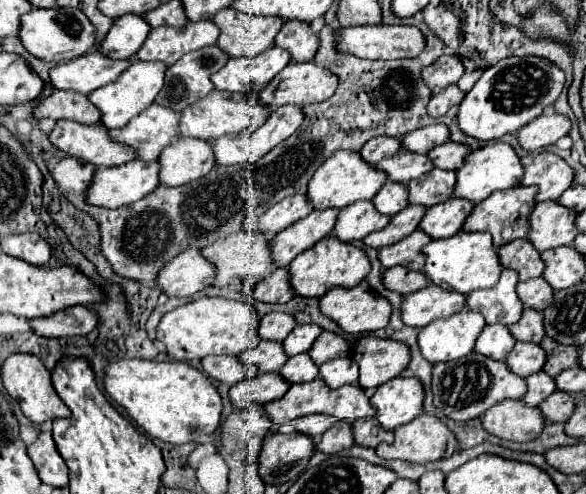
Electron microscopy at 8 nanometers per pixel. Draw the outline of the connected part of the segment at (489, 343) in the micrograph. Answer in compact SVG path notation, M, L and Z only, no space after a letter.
M489 324L483 328L479 336L479 344L475 346L475 352L489 356L493 360L505 360L511 350L515 348L515 338L511 336L509 328L503 324Z

